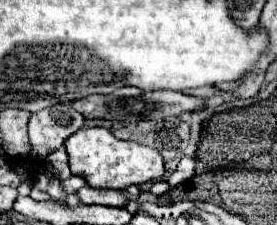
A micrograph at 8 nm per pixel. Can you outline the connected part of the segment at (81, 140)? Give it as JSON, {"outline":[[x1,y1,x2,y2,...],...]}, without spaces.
{"outline":[[83,127,65,141,69,155,69,167,73,175,87,179,91,187,105,189,125,189,129,185,141,185,145,181,161,179,165,173,163,157,157,149,135,141,121,141,105,127]]}

